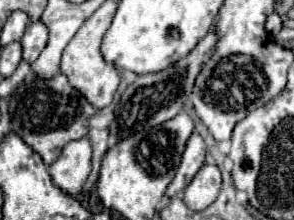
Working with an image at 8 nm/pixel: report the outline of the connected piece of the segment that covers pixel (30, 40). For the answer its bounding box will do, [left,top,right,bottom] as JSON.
[21,19,49,61]

